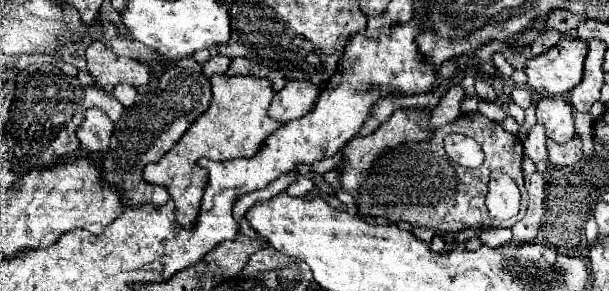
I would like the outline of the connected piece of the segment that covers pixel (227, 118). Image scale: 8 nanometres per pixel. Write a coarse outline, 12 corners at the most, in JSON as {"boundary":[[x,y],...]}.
{"boundary":[[211,78],[211,106],[143,178],[167,188],[181,228],[197,222],[207,170],[199,158],[259,152],[265,78]]}

